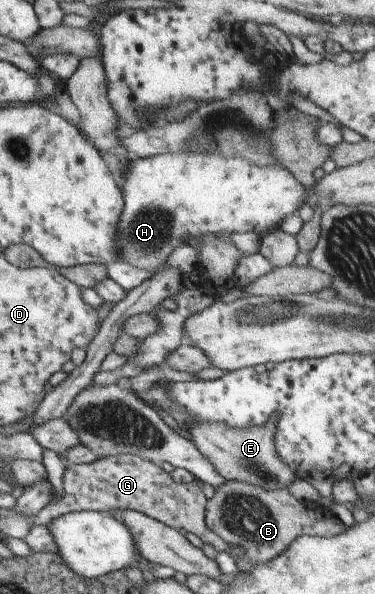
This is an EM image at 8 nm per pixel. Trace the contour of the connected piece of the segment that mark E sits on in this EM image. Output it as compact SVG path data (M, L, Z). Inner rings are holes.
M191 420L185 424L186 432L190 435L191 444L197 452L221 474L223 480L243 481L264 489L281 489L289 486L296 479L286 462L277 456L274 448L274 433L272 429L261 426L233 428L223 422L197 422Z

